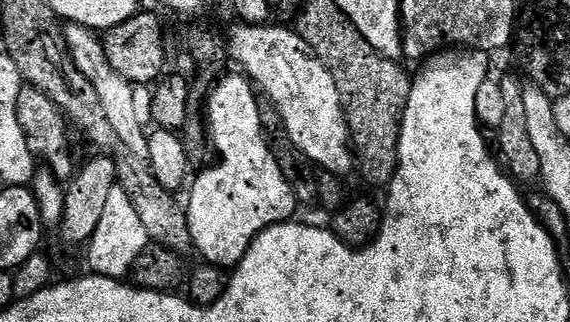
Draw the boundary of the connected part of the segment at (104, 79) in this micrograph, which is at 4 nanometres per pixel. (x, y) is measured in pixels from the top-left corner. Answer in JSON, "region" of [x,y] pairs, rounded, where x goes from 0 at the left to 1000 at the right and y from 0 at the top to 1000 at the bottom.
{"region":[[[128,75],[118,78],[114,93],[112,140],[123,183],[130,189],[133,211],[147,236],[154,236],[161,273],[168,273],[168,298],[175,298],[175,323],[182,332],[182,351],[188,354],[189,376],[196,382],[196,398],[207,432],[214,438],[216,457],[226,478],[235,478],[251,497],[260,494],[263,435],[258,394],[247,391],[242,363],[237,363],[235,258],[218,248],[218,236],[211,236],[211,224],[204,224],[204,211],[196,211],[196,199],[189,199],[189,174],[182,161],[179,118],[167,96],[156,93],[151,81]]]}

